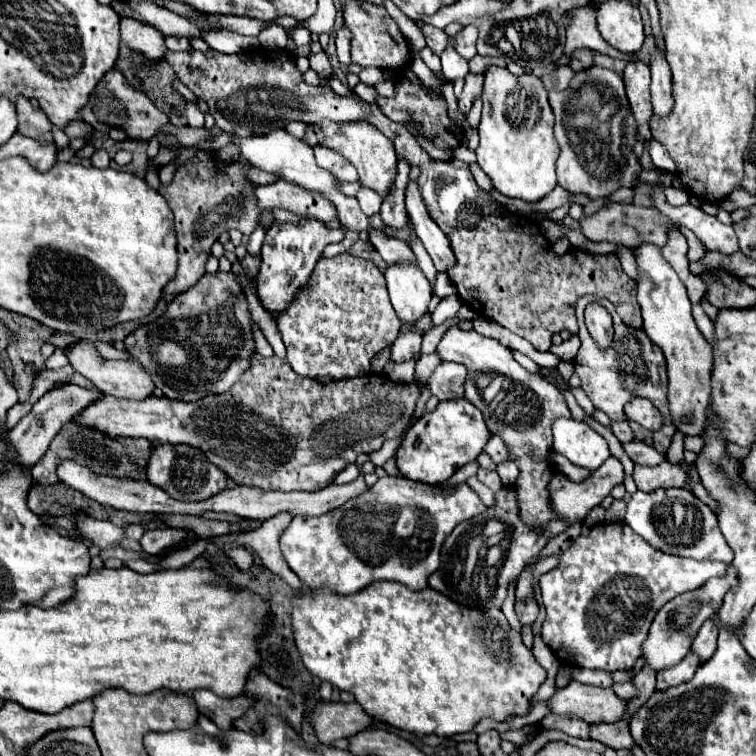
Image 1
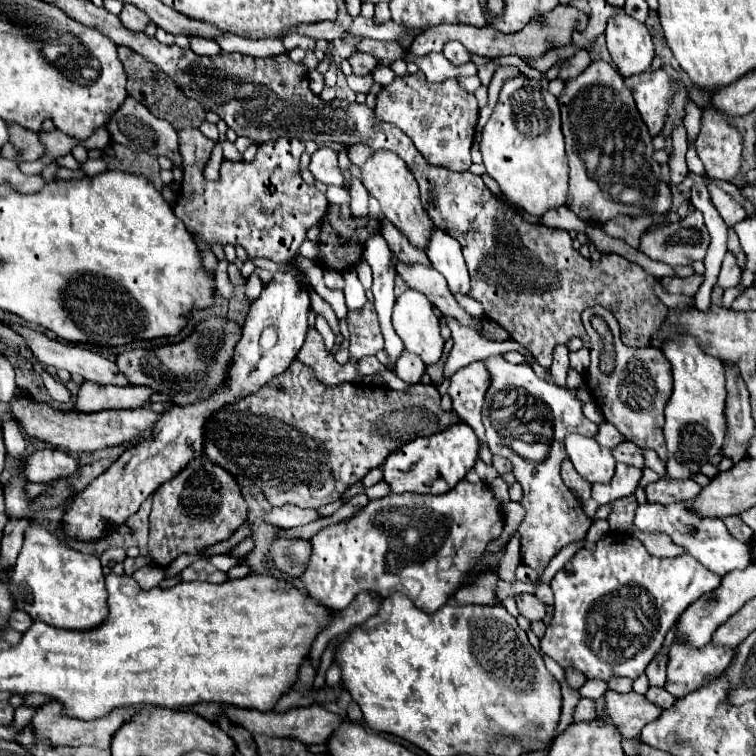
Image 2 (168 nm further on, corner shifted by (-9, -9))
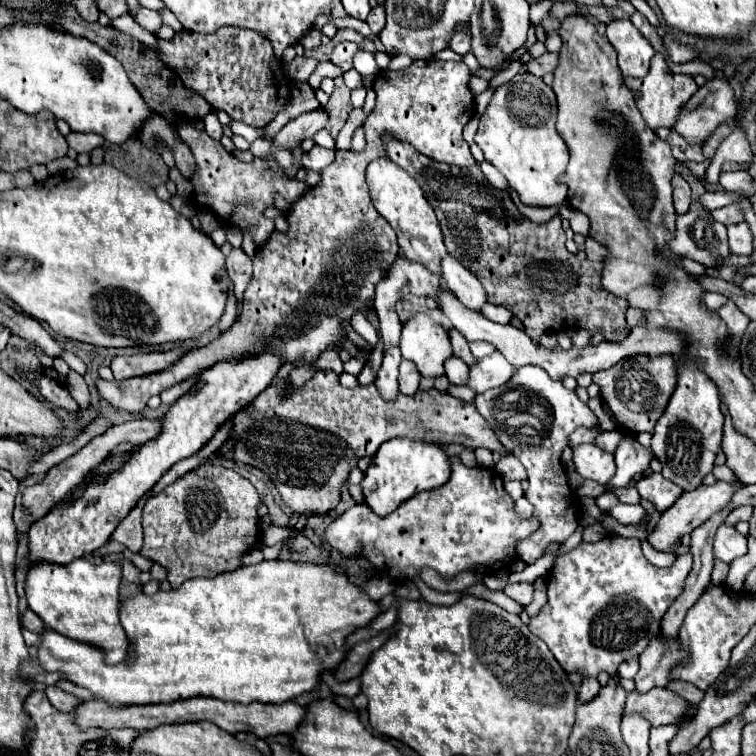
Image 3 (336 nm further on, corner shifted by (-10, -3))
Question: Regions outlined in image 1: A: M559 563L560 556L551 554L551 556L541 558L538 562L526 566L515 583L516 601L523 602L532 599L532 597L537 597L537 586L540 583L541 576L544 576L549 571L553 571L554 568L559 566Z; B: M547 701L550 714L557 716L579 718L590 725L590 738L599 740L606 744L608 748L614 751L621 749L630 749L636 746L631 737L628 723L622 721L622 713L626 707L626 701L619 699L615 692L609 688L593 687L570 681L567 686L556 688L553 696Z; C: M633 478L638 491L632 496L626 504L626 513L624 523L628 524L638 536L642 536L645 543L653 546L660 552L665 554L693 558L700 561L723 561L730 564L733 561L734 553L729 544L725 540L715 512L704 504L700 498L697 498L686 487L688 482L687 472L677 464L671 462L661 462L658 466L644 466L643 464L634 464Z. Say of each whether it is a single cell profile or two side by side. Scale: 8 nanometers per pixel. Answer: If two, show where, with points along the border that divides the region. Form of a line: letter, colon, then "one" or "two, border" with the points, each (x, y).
A: one
B: two, border (621, 720), (605, 721), (589, 724)
C: two, border (685, 487), (673, 486), (652, 489), (647, 492), (638, 491)

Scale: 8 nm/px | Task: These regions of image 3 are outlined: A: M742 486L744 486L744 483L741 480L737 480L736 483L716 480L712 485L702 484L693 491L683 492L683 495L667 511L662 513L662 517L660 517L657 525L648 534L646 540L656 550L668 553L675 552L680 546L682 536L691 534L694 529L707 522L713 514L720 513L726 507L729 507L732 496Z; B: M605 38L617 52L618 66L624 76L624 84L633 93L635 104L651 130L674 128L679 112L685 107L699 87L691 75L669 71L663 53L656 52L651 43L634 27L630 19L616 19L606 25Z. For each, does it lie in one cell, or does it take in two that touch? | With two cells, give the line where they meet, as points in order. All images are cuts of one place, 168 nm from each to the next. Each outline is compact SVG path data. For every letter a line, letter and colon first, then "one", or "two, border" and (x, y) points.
A: one
B: two, border (656, 52), (650, 58), (648, 71), (643, 76), (628, 75), (624, 77)

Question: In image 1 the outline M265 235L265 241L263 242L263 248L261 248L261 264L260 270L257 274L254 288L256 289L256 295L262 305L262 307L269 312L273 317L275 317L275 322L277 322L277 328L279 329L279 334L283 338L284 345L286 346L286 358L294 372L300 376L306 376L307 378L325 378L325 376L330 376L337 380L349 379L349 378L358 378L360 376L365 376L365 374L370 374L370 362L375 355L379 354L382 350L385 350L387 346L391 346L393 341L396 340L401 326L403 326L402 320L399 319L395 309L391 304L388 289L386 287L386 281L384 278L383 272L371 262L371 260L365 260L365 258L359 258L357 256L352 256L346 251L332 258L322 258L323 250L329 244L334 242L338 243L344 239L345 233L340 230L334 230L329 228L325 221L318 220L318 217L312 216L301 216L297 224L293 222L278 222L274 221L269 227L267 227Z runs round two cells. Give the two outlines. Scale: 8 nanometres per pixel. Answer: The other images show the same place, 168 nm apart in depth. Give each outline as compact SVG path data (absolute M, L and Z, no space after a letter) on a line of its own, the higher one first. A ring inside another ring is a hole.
M301 216L297 224L274 221L266 232L260 254L261 267L254 288L262 307L276 317L282 309L288 308L296 292L305 287L325 247L341 242L345 233L340 229L329 228L325 221L312 216Z
M346 251L332 258L320 258L315 265L315 269L309 277L309 281L304 288L301 288L299 292L296 292L294 300L290 301L288 308L282 309L275 317L275 322L277 322L277 328L279 329L279 334L283 338L284 345L286 346L286 358L294 372L300 376L306 376L307 378L325 378L325 376L330 376L337 380L349 379L349 378L358 378L360 376L365 376L365 374L370 374L370 362L375 355L379 354L382 350L385 350L387 346L391 346L393 341L396 340L401 326L403 326L402 320L399 319L395 309L391 304L388 289L386 287L386 281L384 278L383 272L371 262L371 260L365 260L365 258L359 258L357 256L352 256Z

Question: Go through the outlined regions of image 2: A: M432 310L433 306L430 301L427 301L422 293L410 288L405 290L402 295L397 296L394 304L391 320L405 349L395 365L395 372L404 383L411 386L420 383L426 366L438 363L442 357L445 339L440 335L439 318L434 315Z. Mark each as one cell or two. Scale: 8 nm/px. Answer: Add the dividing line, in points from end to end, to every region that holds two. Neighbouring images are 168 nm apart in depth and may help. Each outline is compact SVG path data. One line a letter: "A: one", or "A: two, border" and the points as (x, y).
A: two, border (405, 351), (412, 352), (425, 366)

